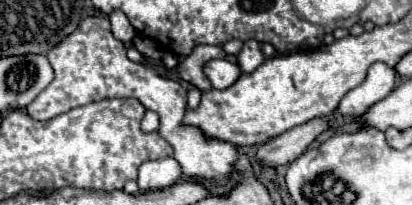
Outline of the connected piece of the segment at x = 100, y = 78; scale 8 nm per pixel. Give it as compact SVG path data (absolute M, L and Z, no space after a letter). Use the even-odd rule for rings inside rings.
M91 16L83 18L79 28L67 36L59 46L55 46L49 54L49 64L55 70L53 82L27 106L27 112L33 120L51 120L71 108L99 102L105 98L137 98L147 110L159 114L161 126L159 134L173 146L175 160L181 164L183 174L195 178L199 182L215 180L223 184L229 176L235 160L237 150L223 140L213 136L205 136L197 126L183 124L187 112L187 90L181 82L157 76L149 66L131 62L125 56L123 42L115 40L109 28L109 20L105 16Z

